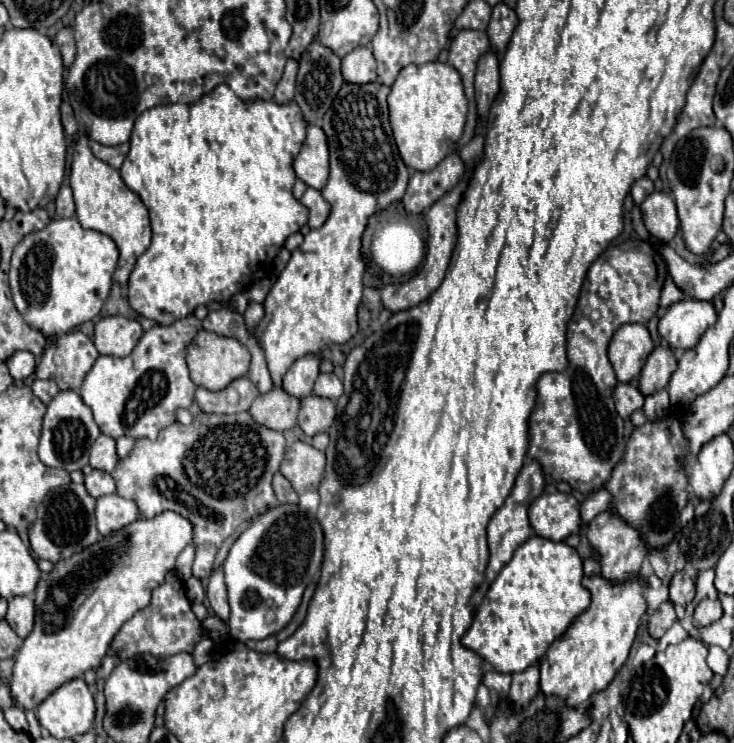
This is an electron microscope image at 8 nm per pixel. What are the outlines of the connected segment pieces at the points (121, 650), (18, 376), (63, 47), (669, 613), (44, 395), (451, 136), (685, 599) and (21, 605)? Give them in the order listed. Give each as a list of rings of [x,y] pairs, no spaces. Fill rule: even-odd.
[[[168,573],[164,583],[158,589],[154,589],[150,605],[138,611],[132,619],[128,619],[122,625],[122,629],[112,641],[112,649],[118,651],[120,661],[136,653],[152,653],[156,657],[168,657],[168,655],[176,655],[182,651],[192,653],[200,639],[202,639],[200,621],[190,609],[190,601],[184,593],[184,585],[174,573]]]
[[[20,351],[20,353],[14,353],[8,361],[6,361],[8,369],[10,369],[10,375],[16,379],[16,381],[22,381],[26,379],[28,375],[34,373],[34,367],[36,367],[36,357],[32,357],[32,353],[28,351]]]
[[[64,27],[56,33],[54,37],[54,43],[60,47],[60,53],[62,53],[62,61],[66,67],[72,65],[74,61],[74,53],[76,53],[76,45],[74,45],[74,35],[72,35],[72,27]]]
[[[664,601],[656,611],[650,613],[648,617],[648,631],[654,639],[660,639],[676,621],[676,611],[670,601]]]
[[[34,379],[34,383],[32,383],[32,391],[34,391],[34,395],[36,395],[42,403],[50,403],[52,397],[54,397],[60,389],[58,389],[58,385],[56,385],[52,379],[48,379],[48,381]]]
[[[432,61],[424,65],[406,65],[398,73],[388,95],[388,109],[394,141],[404,163],[416,171],[428,171],[434,169],[448,153],[456,151],[466,125],[468,101],[456,69],[448,63]]]
[[[676,571],[670,581],[670,601],[674,605],[688,605],[694,599],[694,579],[686,571]]]
[[[14,597],[8,603],[6,613],[8,625],[24,639],[32,631],[34,625],[34,599],[32,597]]]

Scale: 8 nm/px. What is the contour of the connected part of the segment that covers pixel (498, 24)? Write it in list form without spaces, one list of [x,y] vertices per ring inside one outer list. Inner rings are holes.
[[[498,3],[492,9],[492,19],[488,23],[488,37],[490,37],[492,49],[496,53],[502,53],[506,49],[510,35],[516,29],[516,21],[518,21],[518,17],[516,17],[514,9],[510,9],[508,5]]]

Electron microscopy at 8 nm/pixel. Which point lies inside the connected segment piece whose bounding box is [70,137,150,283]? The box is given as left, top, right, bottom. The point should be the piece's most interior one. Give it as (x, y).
(103, 202)

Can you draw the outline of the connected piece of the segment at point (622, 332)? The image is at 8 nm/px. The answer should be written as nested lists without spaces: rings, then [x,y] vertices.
[[[622,325],[610,341],[608,359],[616,371],[618,381],[628,383],[638,377],[646,357],[652,353],[654,343],[646,325]]]

